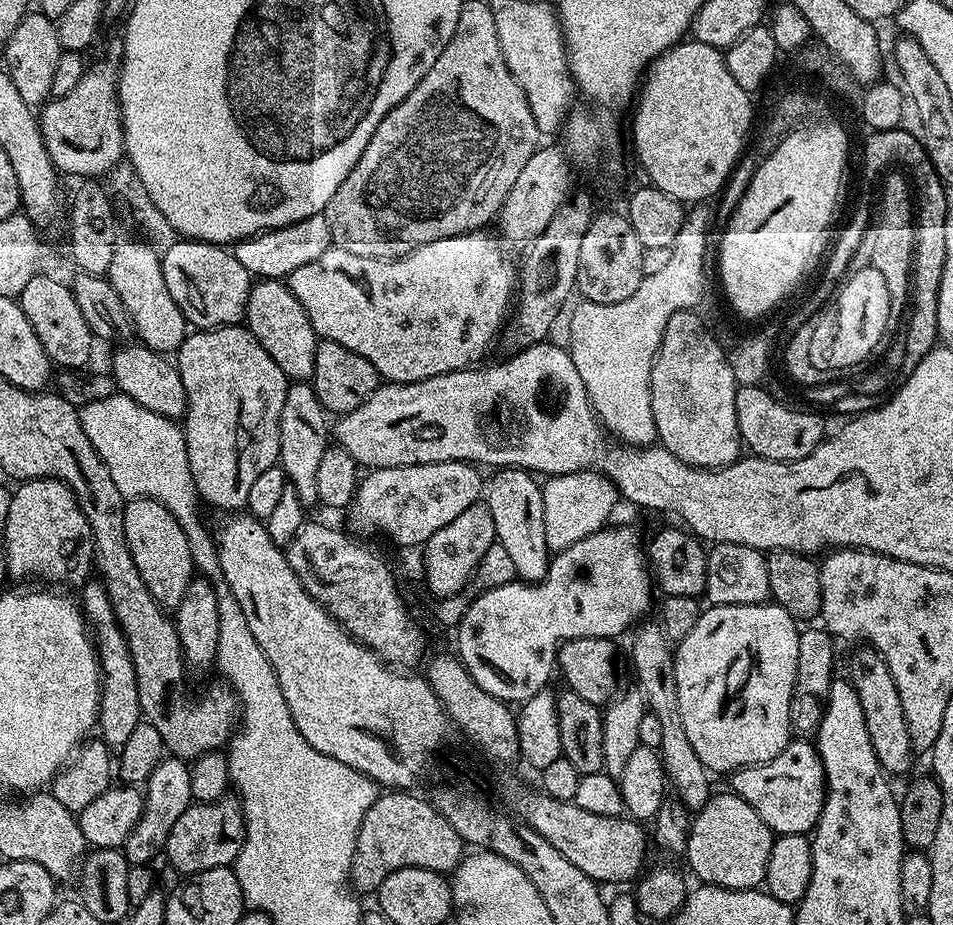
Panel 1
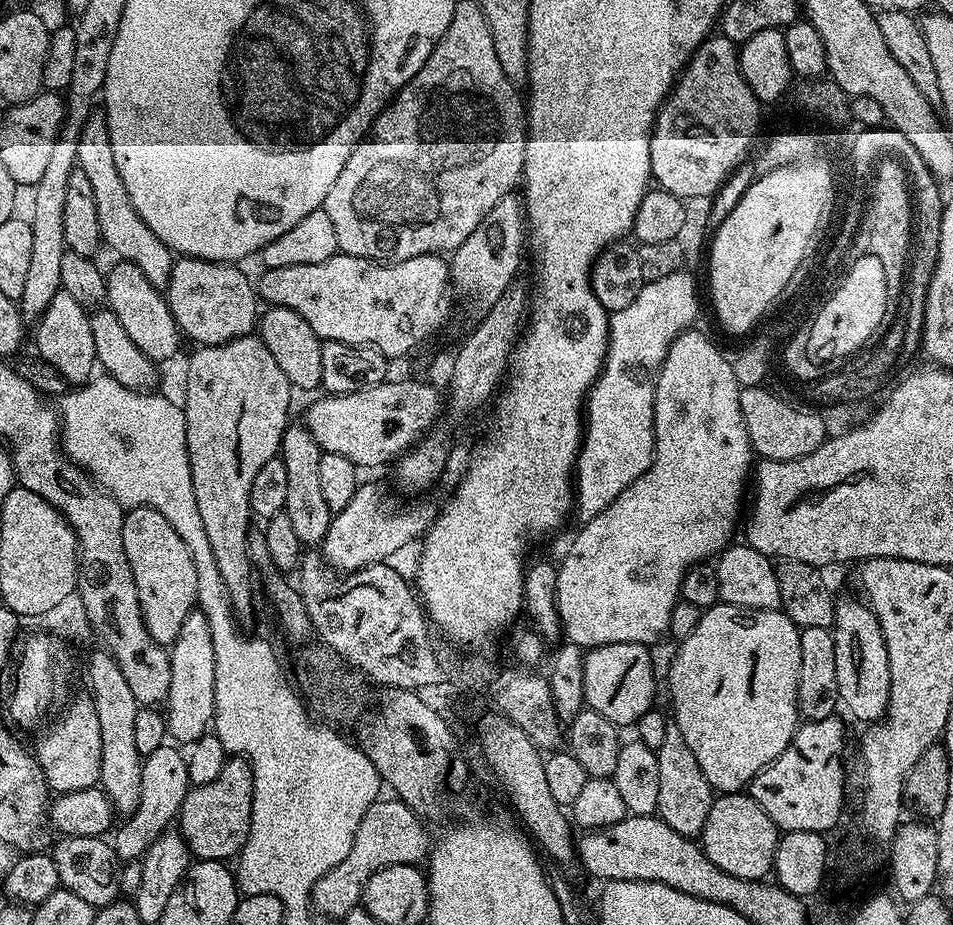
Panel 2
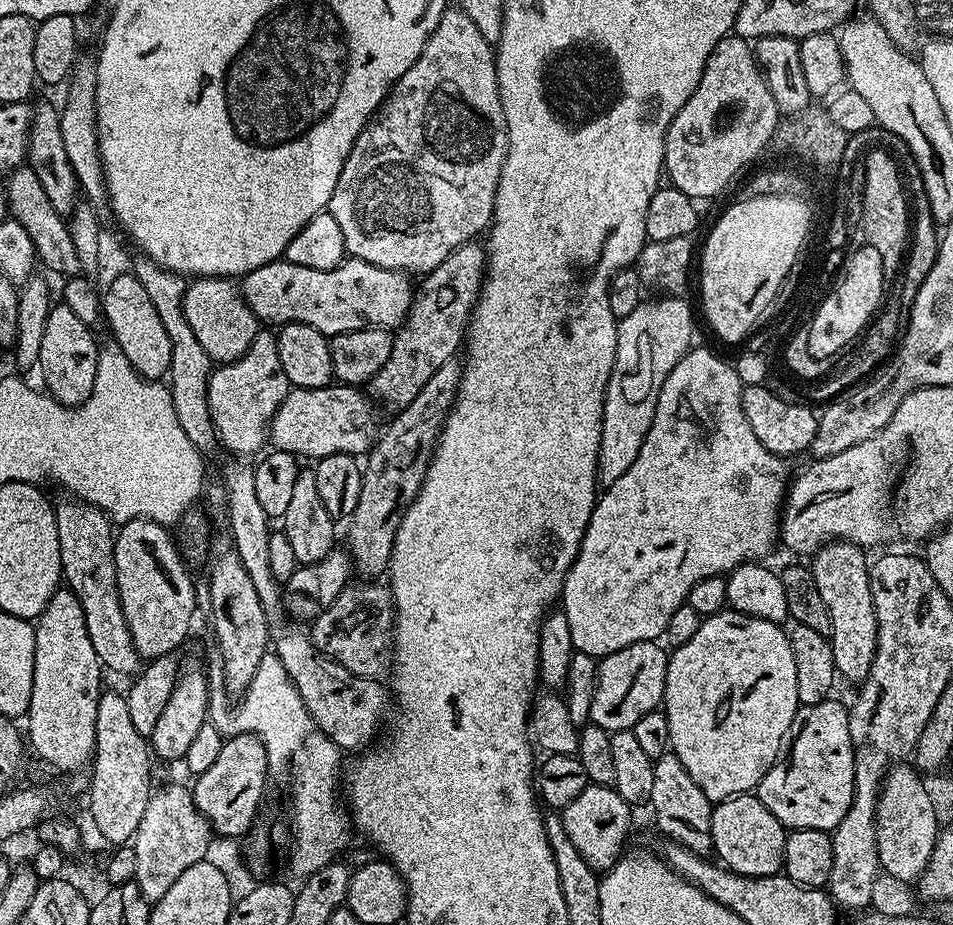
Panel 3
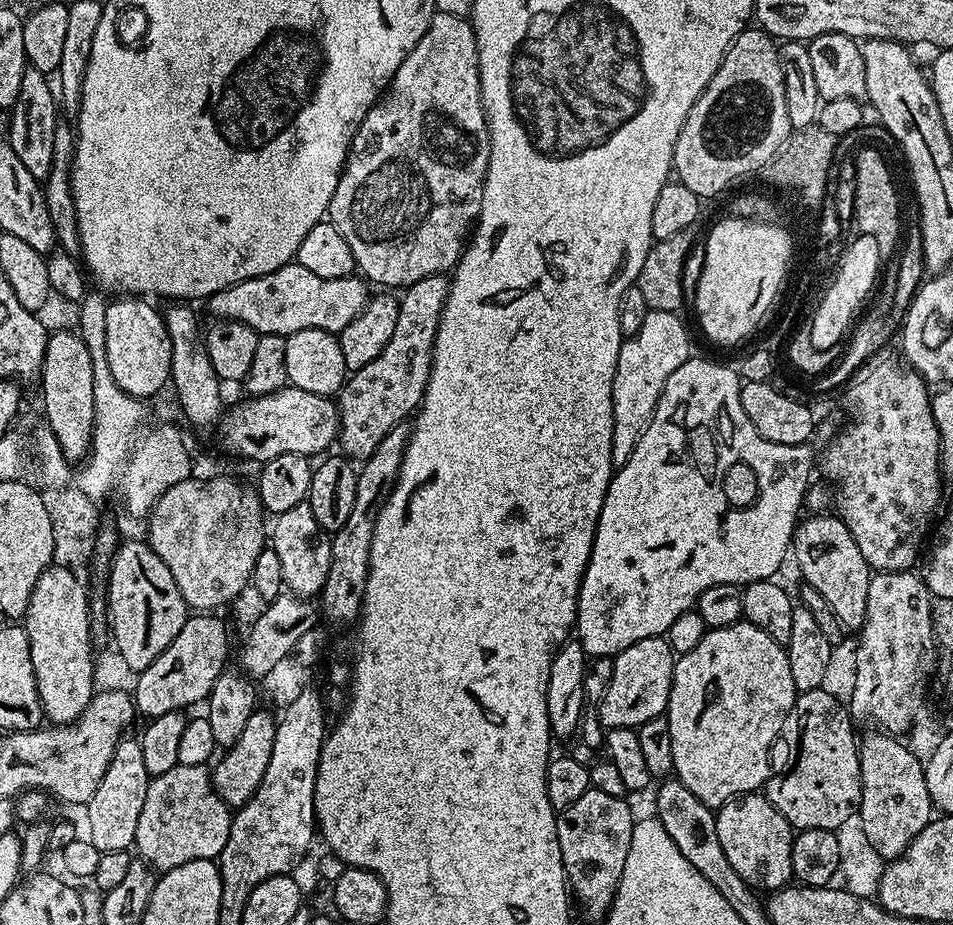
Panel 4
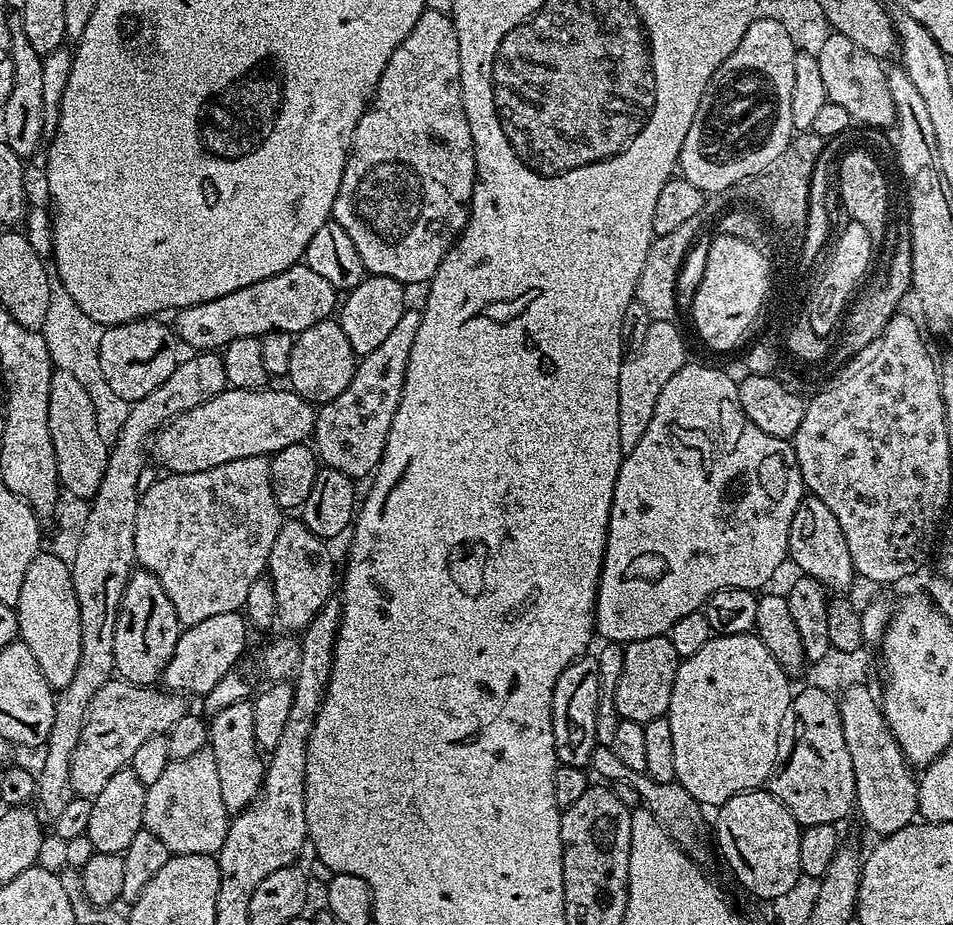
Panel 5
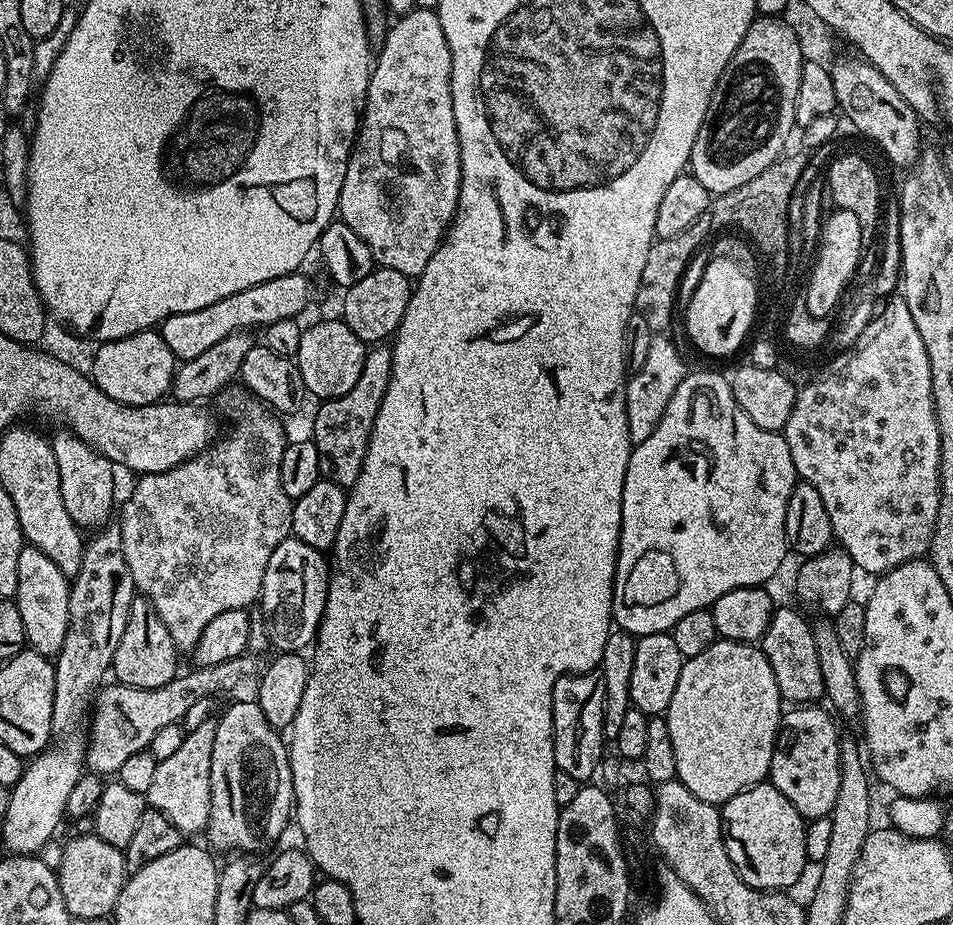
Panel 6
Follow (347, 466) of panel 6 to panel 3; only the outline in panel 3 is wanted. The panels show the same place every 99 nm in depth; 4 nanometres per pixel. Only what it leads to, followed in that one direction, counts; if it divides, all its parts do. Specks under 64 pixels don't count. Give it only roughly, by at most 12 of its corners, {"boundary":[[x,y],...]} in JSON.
{"boundary":[[458,246],[415,289],[373,401],[410,406],[461,351],[486,271]]}

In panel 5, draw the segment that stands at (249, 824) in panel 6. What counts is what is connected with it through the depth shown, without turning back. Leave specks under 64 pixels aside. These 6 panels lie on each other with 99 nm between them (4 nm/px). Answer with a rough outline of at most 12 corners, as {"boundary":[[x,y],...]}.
{"boundary":[[254,710],[211,717],[208,743],[228,813],[260,792],[266,767]]}

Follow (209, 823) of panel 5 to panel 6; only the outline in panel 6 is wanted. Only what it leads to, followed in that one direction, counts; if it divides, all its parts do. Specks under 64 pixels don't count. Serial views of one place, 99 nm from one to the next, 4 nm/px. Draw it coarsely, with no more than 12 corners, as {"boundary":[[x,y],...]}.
{"boundary":[[211,723],[157,763],[147,803],[182,834],[210,818]]}

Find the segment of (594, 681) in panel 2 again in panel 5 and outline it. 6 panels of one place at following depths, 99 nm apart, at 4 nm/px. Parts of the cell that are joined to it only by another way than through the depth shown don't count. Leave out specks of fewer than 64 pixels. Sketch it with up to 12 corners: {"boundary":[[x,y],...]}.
{"boundary":[[667,635],[623,645],[621,720],[665,715],[682,657]]}

